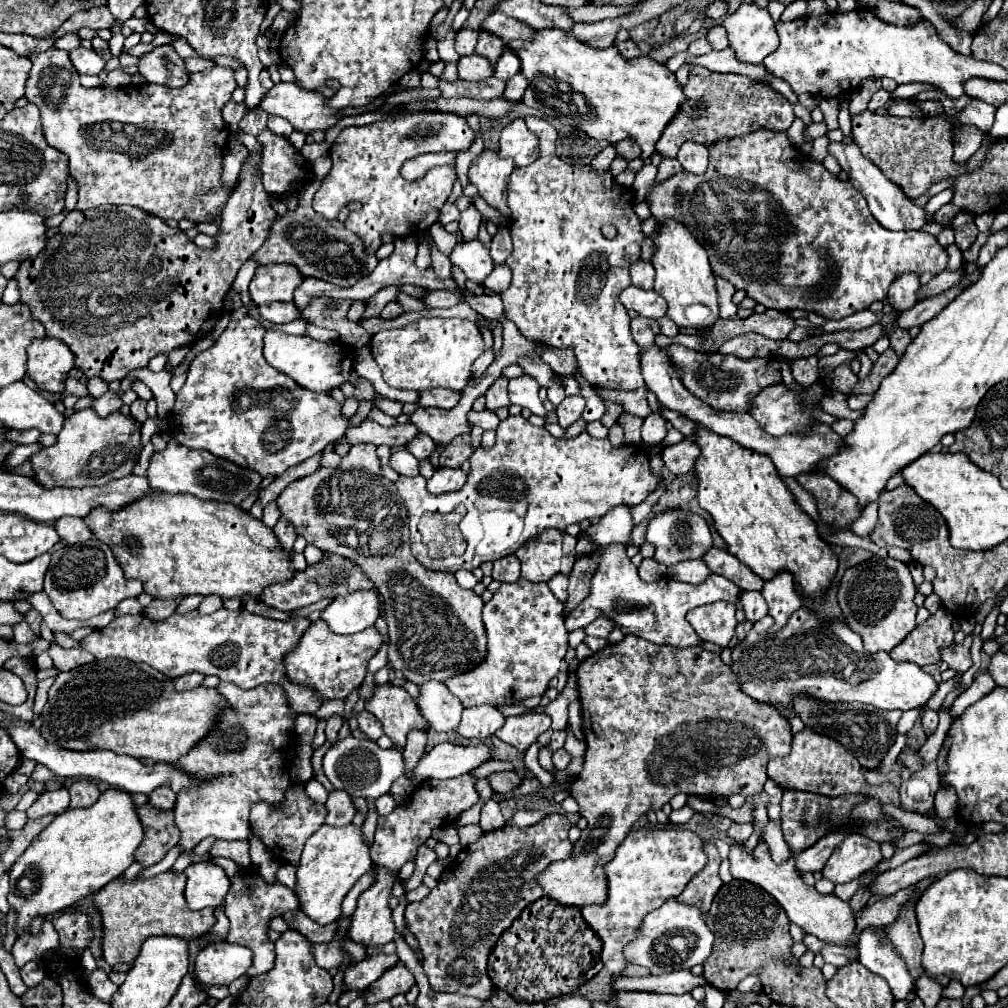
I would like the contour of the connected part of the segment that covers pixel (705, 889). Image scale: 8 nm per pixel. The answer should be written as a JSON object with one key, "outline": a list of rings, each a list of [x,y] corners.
{"outline":[[[704,843],[704,851],[708,855],[708,865],[688,883],[688,887],[676,899],[684,905],[696,905],[706,915],[712,905],[712,899],[722,887],[722,879],[718,877],[718,867],[722,859],[714,843]]]}

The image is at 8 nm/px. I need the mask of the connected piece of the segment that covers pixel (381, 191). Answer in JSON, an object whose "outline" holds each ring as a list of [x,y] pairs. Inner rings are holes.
{"outline":[[[400,113],[396,119],[382,119],[362,127],[344,127],[332,143],[330,157],[332,169],[322,181],[322,187],[314,195],[314,209],[324,219],[336,219],[338,211],[348,201],[362,203],[360,211],[352,211],[346,227],[354,231],[366,245],[368,253],[374,253],[382,241],[382,233],[404,237],[412,231],[426,231],[440,217],[440,209],[450,197],[456,181],[452,167],[434,167],[418,181],[406,181],[400,175],[400,167],[406,159],[422,153],[436,151],[464,151],[474,143],[474,131],[464,117],[450,113]]]}

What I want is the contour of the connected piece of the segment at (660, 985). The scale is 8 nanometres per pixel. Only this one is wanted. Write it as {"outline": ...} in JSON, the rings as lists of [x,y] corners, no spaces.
{"outline":[[[676,971],[676,973],[664,973],[658,977],[620,977],[614,983],[614,989],[618,991],[652,991],[652,993],[690,993],[694,987],[704,987],[706,981],[702,975],[694,975],[692,971]]]}

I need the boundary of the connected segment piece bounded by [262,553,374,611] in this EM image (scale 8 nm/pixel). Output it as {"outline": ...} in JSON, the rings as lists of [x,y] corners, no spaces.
{"outline":[[[324,553],[324,559],[318,565],[308,565],[308,569],[304,573],[296,573],[292,577],[292,581],[266,587],[262,593],[262,603],[266,607],[274,607],[278,611],[296,611],[296,609],[308,607],[324,597],[342,597],[342,595],[354,593],[358,589],[374,589],[374,585],[356,565],[352,565],[352,561],[332,555],[332,553]]]}

